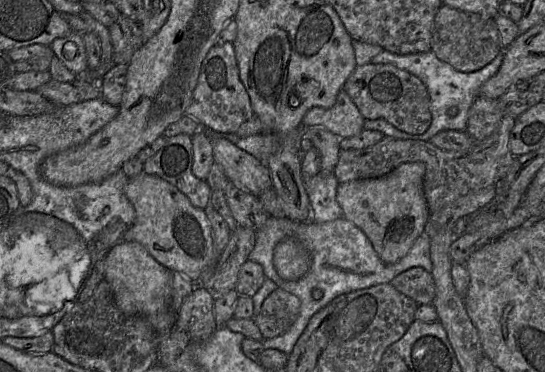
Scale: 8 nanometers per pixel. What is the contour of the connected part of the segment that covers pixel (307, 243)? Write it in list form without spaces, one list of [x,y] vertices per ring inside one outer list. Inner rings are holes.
[[[333,171],[319,173],[315,176],[304,176],[303,183],[310,200],[311,220],[317,222],[319,236],[311,237],[311,240],[308,240],[308,237],[302,237],[299,234],[292,233],[291,237],[296,238],[309,251],[312,258],[310,270],[298,280],[284,280],[275,270],[273,253],[271,253],[271,265],[275,275],[275,281],[266,278],[262,286],[252,297],[254,316],[260,312],[265,298],[278,287],[294,294],[300,300],[300,310],[297,319],[288,330],[274,338],[261,340],[265,349],[277,349],[286,355],[292,352],[311,317],[334,298],[352,291],[390,283],[397,275],[413,267],[422,267],[430,273],[433,270],[430,258],[430,240],[424,232],[415,240],[408,253],[398,262],[393,264],[384,263],[377,255],[364,232],[343,217],[343,211],[337,201],[337,187],[339,182]],[[315,289],[322,291],[323,295],[320,299],[316,300],[313,298],[312,293]]]

